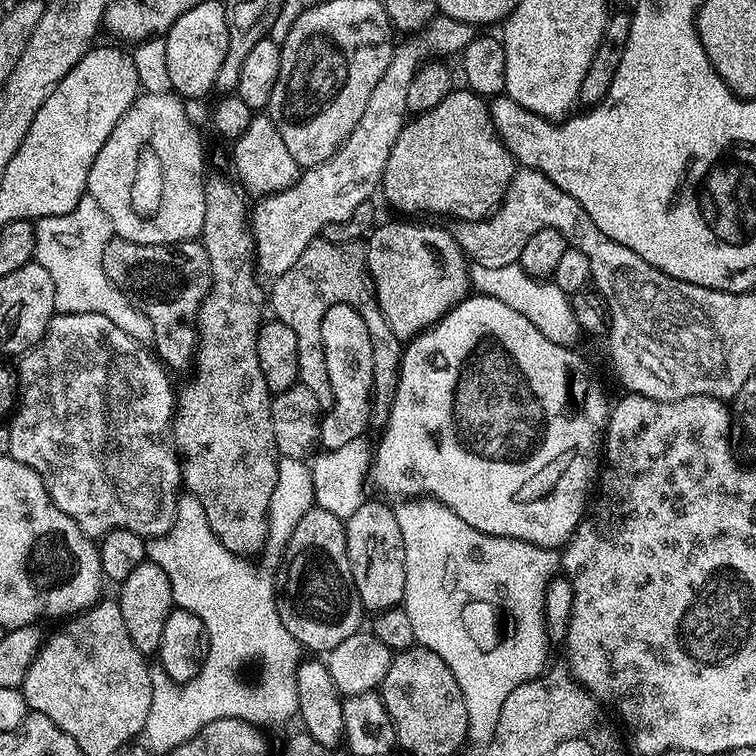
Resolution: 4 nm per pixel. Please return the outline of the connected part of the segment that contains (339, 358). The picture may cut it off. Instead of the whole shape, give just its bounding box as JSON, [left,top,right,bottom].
[319,304,374,452]

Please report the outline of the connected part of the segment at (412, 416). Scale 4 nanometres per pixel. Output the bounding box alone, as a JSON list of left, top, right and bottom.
[372,294,610,549]

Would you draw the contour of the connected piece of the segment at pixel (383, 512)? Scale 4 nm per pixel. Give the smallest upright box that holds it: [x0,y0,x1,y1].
[344,502,406,614]

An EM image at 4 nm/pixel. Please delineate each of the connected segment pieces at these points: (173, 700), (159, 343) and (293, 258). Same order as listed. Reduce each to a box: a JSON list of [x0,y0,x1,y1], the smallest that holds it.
[[142,494,302,754],[102,238,212,373],[250,43,421,278]]

